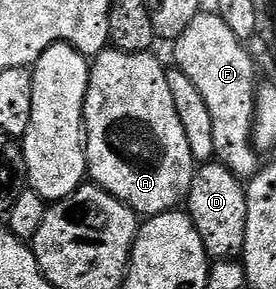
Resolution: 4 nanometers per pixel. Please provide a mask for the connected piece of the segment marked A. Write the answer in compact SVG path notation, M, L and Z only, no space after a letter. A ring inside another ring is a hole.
M108 49L94 56L89 89L83 106L83 121L87 174L96 187L105 189L110 195L129 205L140 217L174 211L186 200L197 164L193 153L189 153L189 140L185 137L181 117L177 117L177 105L173 105L167 67L159 64L155 53L125 53Z

